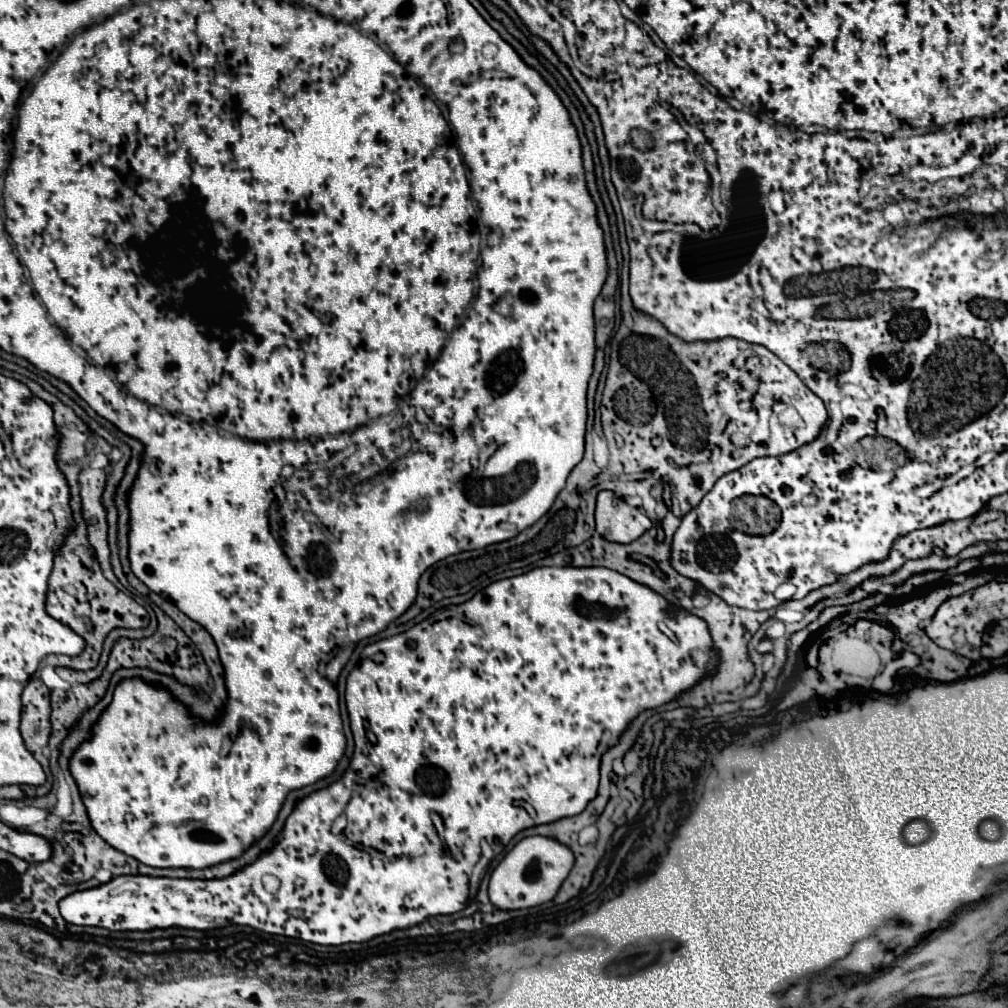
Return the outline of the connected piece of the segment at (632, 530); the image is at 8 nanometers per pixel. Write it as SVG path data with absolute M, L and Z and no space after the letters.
M601 491L597 495L595 523L597 533L615 543L631 543L651 527L643 511L627 505L613 491Z

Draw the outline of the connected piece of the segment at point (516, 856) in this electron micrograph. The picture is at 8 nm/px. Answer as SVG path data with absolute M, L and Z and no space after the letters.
M547 837L521 839L495 867L489 879L489 899L499 909L527 909L551 901L557 889L567 879L575 859L565 845L549 841Z

